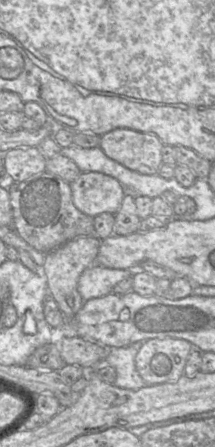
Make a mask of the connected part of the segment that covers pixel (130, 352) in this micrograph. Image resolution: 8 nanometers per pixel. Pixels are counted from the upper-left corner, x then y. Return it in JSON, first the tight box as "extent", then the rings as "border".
{"extent":[105,341,147,390],"border":[[[138,341],[129,346],[107,349],[105,364],[116,370],[115,386],[130,390],[147,386],[135,366],[135,357],[143,344],[144,341]]]}

